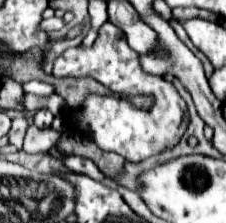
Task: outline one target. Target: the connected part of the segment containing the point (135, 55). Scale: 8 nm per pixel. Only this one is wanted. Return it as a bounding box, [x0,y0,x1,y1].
[53,22,189,162]

